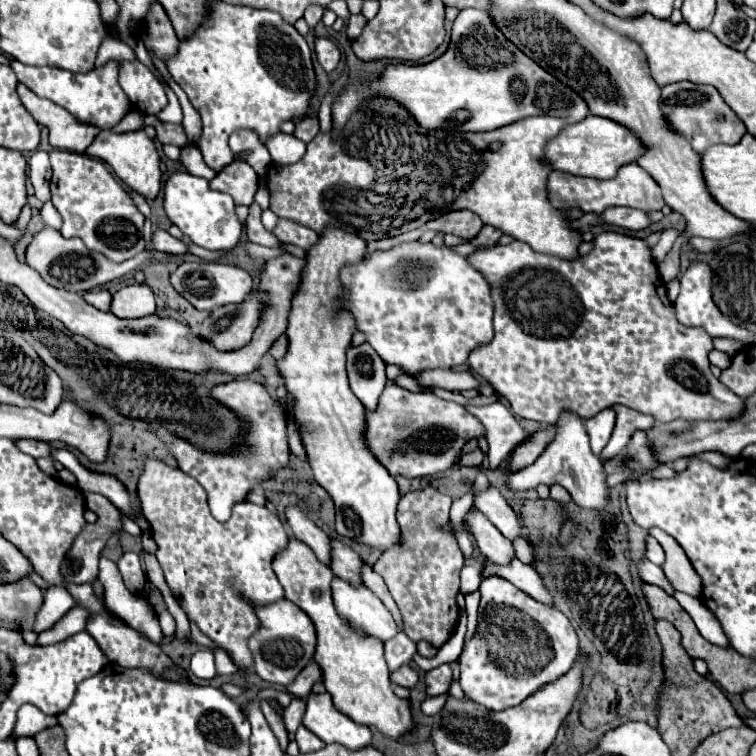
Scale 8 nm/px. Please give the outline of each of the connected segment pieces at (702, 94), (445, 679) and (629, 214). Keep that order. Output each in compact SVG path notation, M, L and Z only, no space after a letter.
M690 81L670 83L662 87L662 109L670 129L682 135L698 155L702 155L708 147L718 143L734 145L746 133L746 125L742 123L742 119L730 109L730 105L712 85L698 85Z
M442 663L436 669L428 671L428 675L426 675L426 685L428 685L426 691L430 697L446 693L450 683L452 683L452 665L450 663Z
M608 207L602 213L602 219L610 225L618 225L618 227L634 229L634 231L650 225L650 219L646 217L646 213L640 209L632 209L632 207Z

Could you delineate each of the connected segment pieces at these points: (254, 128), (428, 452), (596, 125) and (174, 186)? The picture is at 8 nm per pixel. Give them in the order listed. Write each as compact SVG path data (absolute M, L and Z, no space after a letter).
M222 1L212 3L212 13L208 13L204 25L200 25L188 41L180 43L178 55L168 59L166 67L202 117L204 133L196 147L200 147L206 165L214 171L220 171L224 165L234 161L234 153L228 147L228 135L232 131L248 129L258 135L262 145L266 145L268 137L280 133L280 125L284 121L310 115L310 101L316 89L312 51L308 49L306 39L274 11L238 7Z
M388 381L384 387L378 407L374 411L366 409L366 429L364 429L364 441L370 449L370 453L388 469L392 477L426 477L426 475L436 475L444 473L446 469L454 467L456 459L462 453L462 447L470 439L484 437L484 425L474 417L472 413L466 411L466 407L454 403L454 401L444 401L436 397L434 393L412 393L394 381Z
M588 115L586 119L564 127L564 131L560 131L556 139L552 139L546 145L546 161L552 163L554 169L582 177L594 177L594 179L616 177L622 165L636 163L638 157L642 157L644 153L646 153L646 145L632 129L612 119L596 117L596 115Z
M174 171L162 185L164 191L164 211L174 225L198 247L220 251L232 249L242 235L242 223L234 213L234 201L228 193L210 189L204 177L190 175L186 171Z

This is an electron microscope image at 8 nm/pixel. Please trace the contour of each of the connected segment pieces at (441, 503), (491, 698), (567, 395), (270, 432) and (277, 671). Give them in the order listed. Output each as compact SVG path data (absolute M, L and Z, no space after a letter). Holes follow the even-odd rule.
M432 487L406 493L398 505L398 521L406 539L374 563L374 571L382 575L390 595L400 607L404 633L412 641L430 641L436 649L450 639L460 617L456 593L460 591L464 557L456 539L444 529L444 525L448 525L450 505L452 499Z
M492 575L492 577L482 579L480 595L482 599L480 599L480 609L478 609L478 627L476 627L474 639L464 647L460 655L462 659L460 661L460 687L468 699L484 705L486 709L504 711L508 707L520 705L544 681L552 681L554 677L560 677L560 673L566 673L578 657L580 641L572 623L562 611L534 601L530 595L516 589L510 581L502 577ZM484 665L492 669L498 667L500 673L482 673Z
M604 231L594 237L594 249L592 253L566 261L552 255L542 255L532 251L526 243L512 241L510 245L494 245L490 249L478 249L466 257L466 261L478 269L484 279L490 285L492 301L494 301L494 339L490 343L478 345L478 349L472 349L468 355L470 369L480 375L484 381L488 381L496 393L500 393L504 399L508 399L510 409L518 417L540 421L542 425L554 425L558 423L560 415L570 411L576 413L582 419L590 419L598 411L620 403L630 409L636 409L640 413L652 415L656 421L674 421L674 419L688 419L688 421L732 421L734 417L740 417L744 413L744 399L736 393L728 391L712 373L710 373L710 361L708 353L712 351L712 337L704 333L704 329L688 329L676 321L672 301L668 301L666 285L658 275L658 265L652 259L652 247L646 243L646 239L630 237L616 231Z
M234 379L228 383L214 385L210 389L212 397L222 403L242 425L240 437L232 447L218 451L208 451L192 445L188 439L178 437L174 431L160 427L158 439L168 447L168 451L178 461L178 469L192 475L208 493L210 511L218 521L228 521L232 507L246 501L248 493L266 481L270 481L276 471L288 465L290 447L288 447L288 419L294 411L294 399L288 397L286 403L280 403L278 397L262 383L250 379Z
M282 599L280 603L276 601L266 607L256 607L256 615L260 615L262 627L250 639L250 649L256 663L254 669L264 681L288 687L314 657L316 649L314 623L302 609L298 609L298 605L294 605L288 599Z

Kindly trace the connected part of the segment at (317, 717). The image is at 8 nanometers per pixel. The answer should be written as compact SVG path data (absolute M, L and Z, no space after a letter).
M312 693L306 699L306 713L302 723L324 743L338 743L350 751L364 749L372 741L370 729L364 725L356 725L352 719L340 713L332 703L330 693Z

